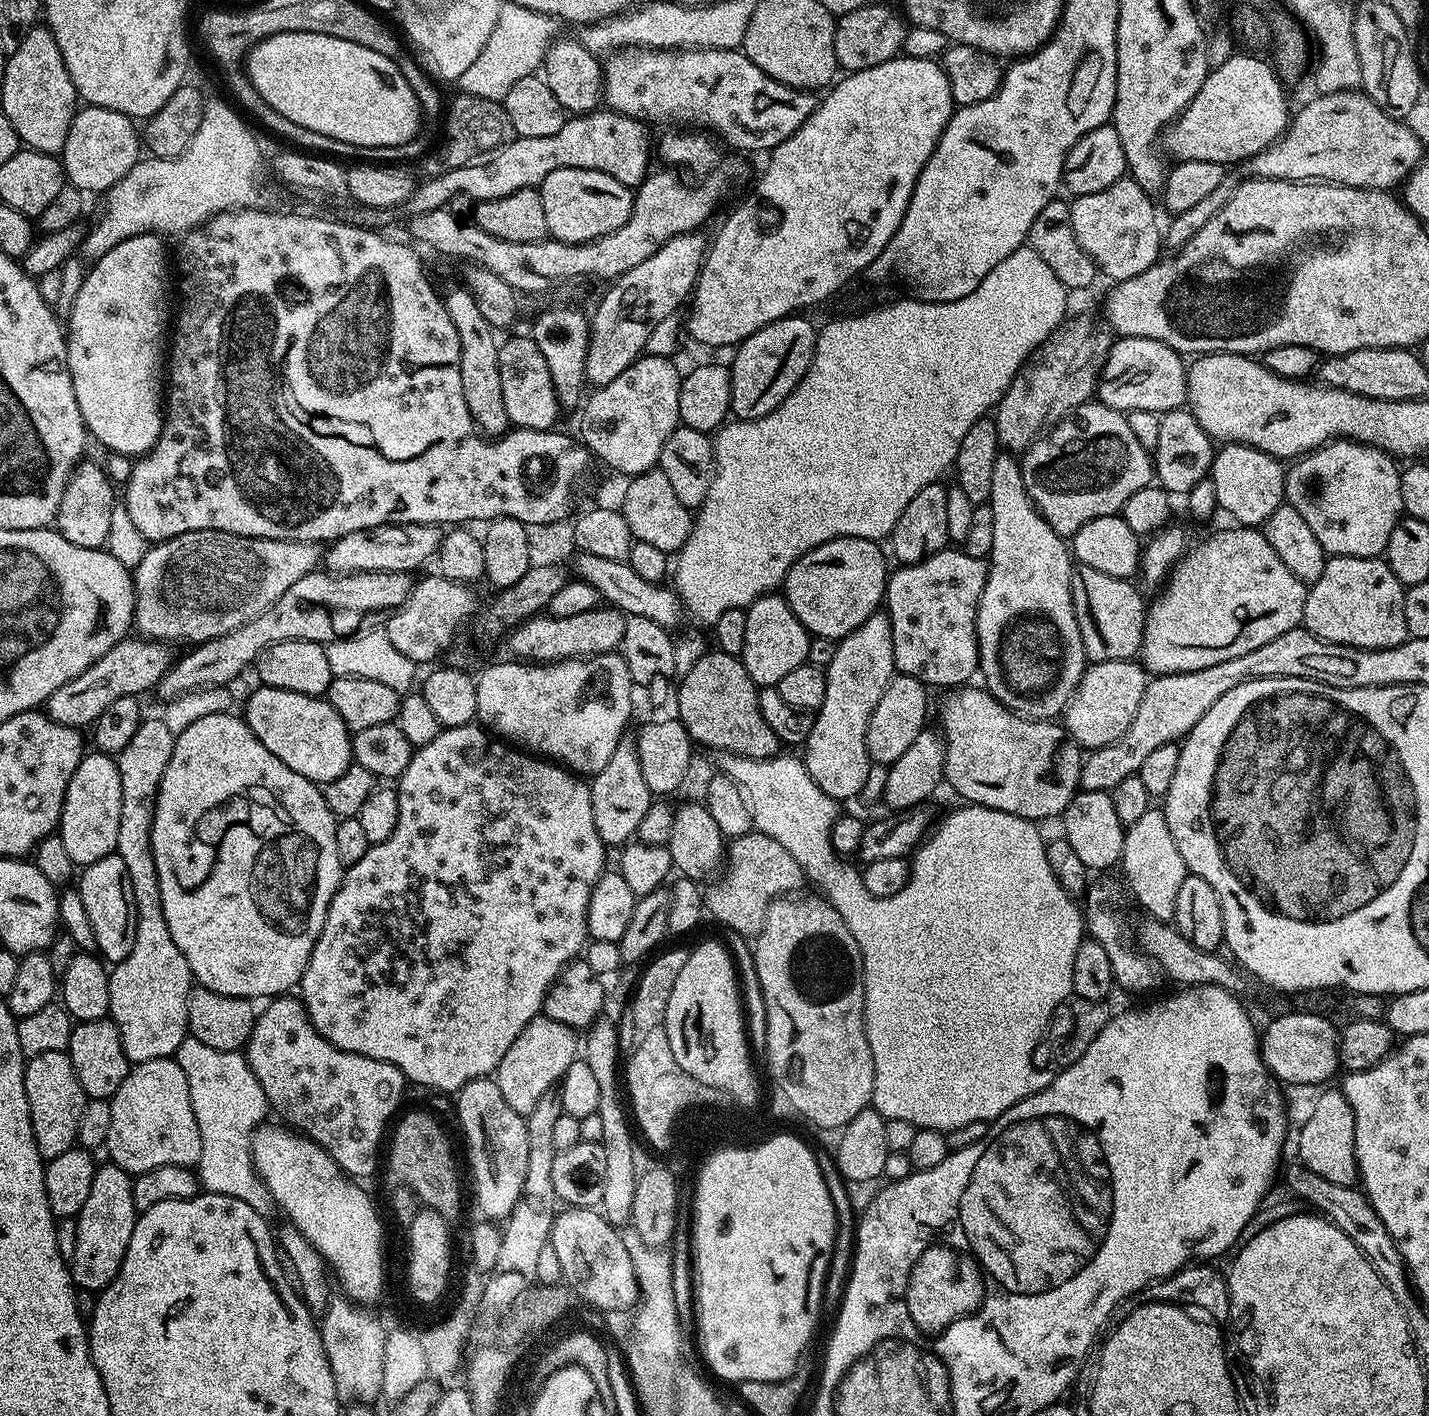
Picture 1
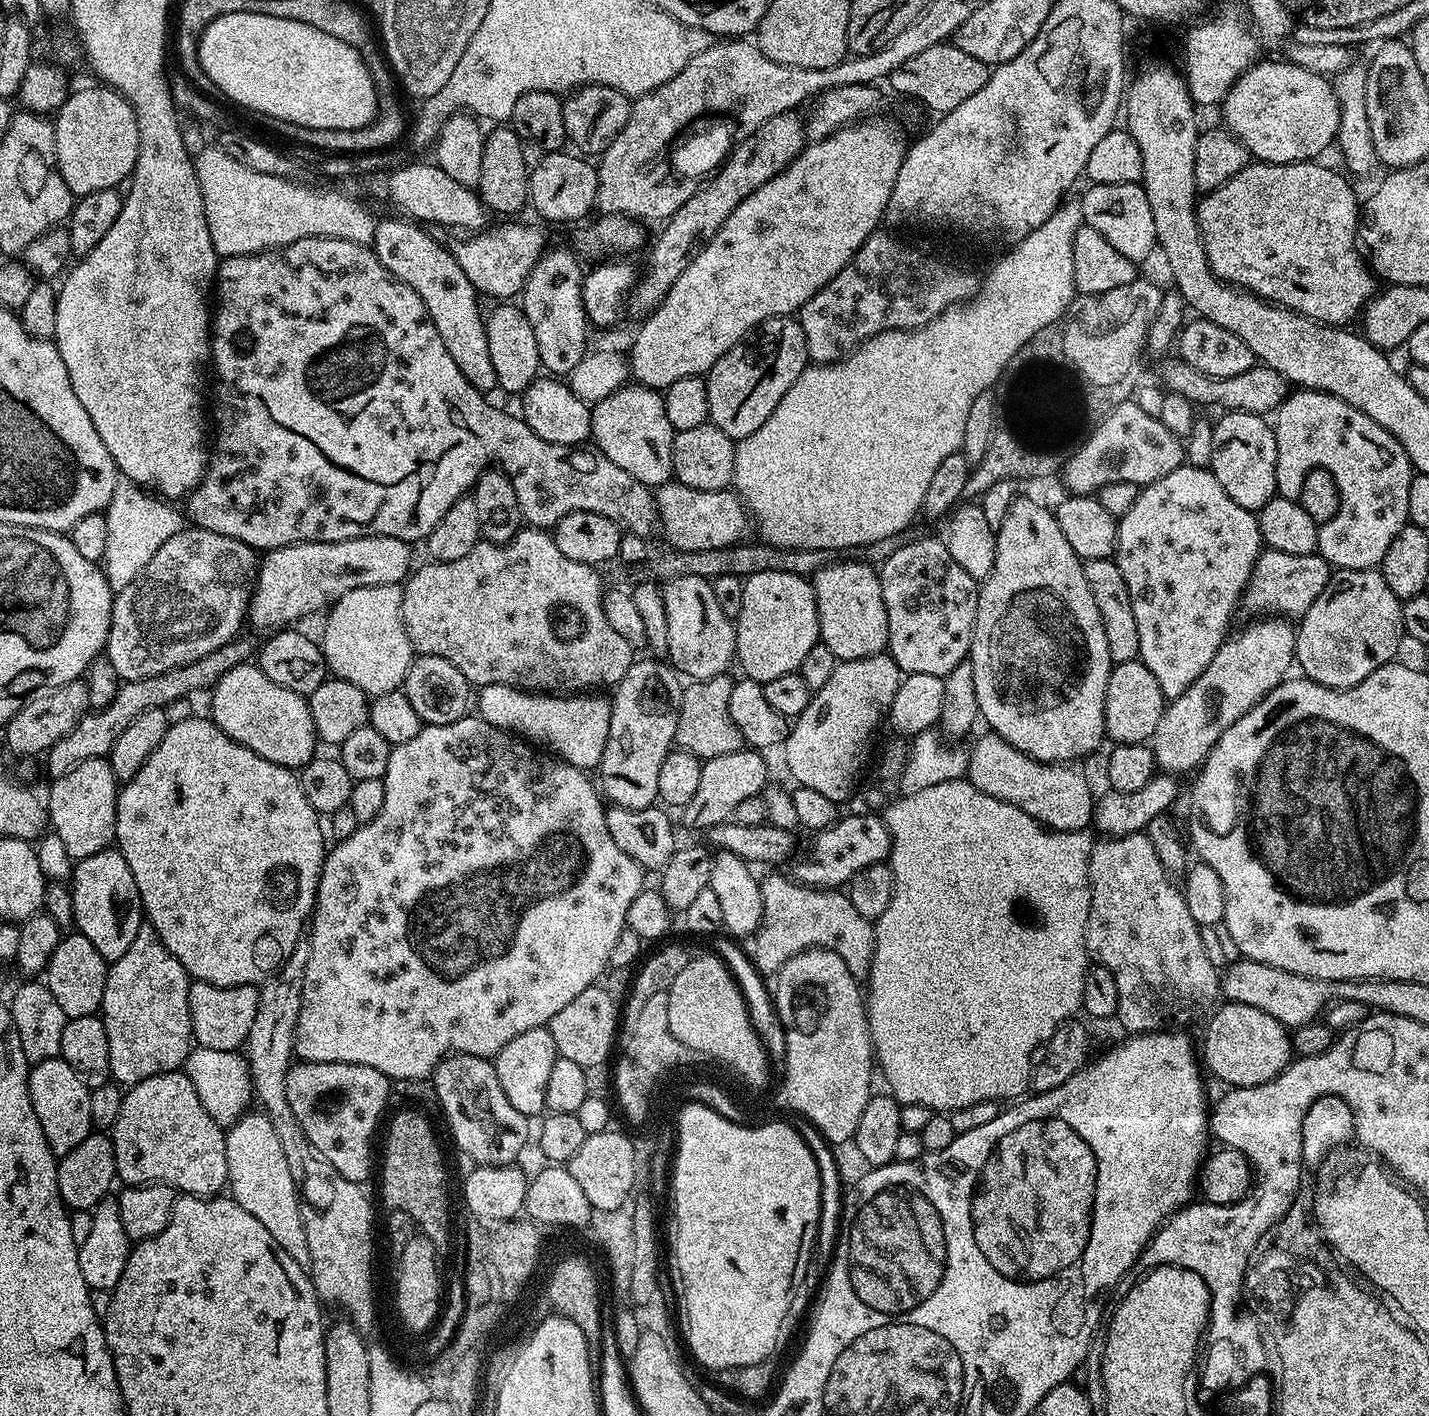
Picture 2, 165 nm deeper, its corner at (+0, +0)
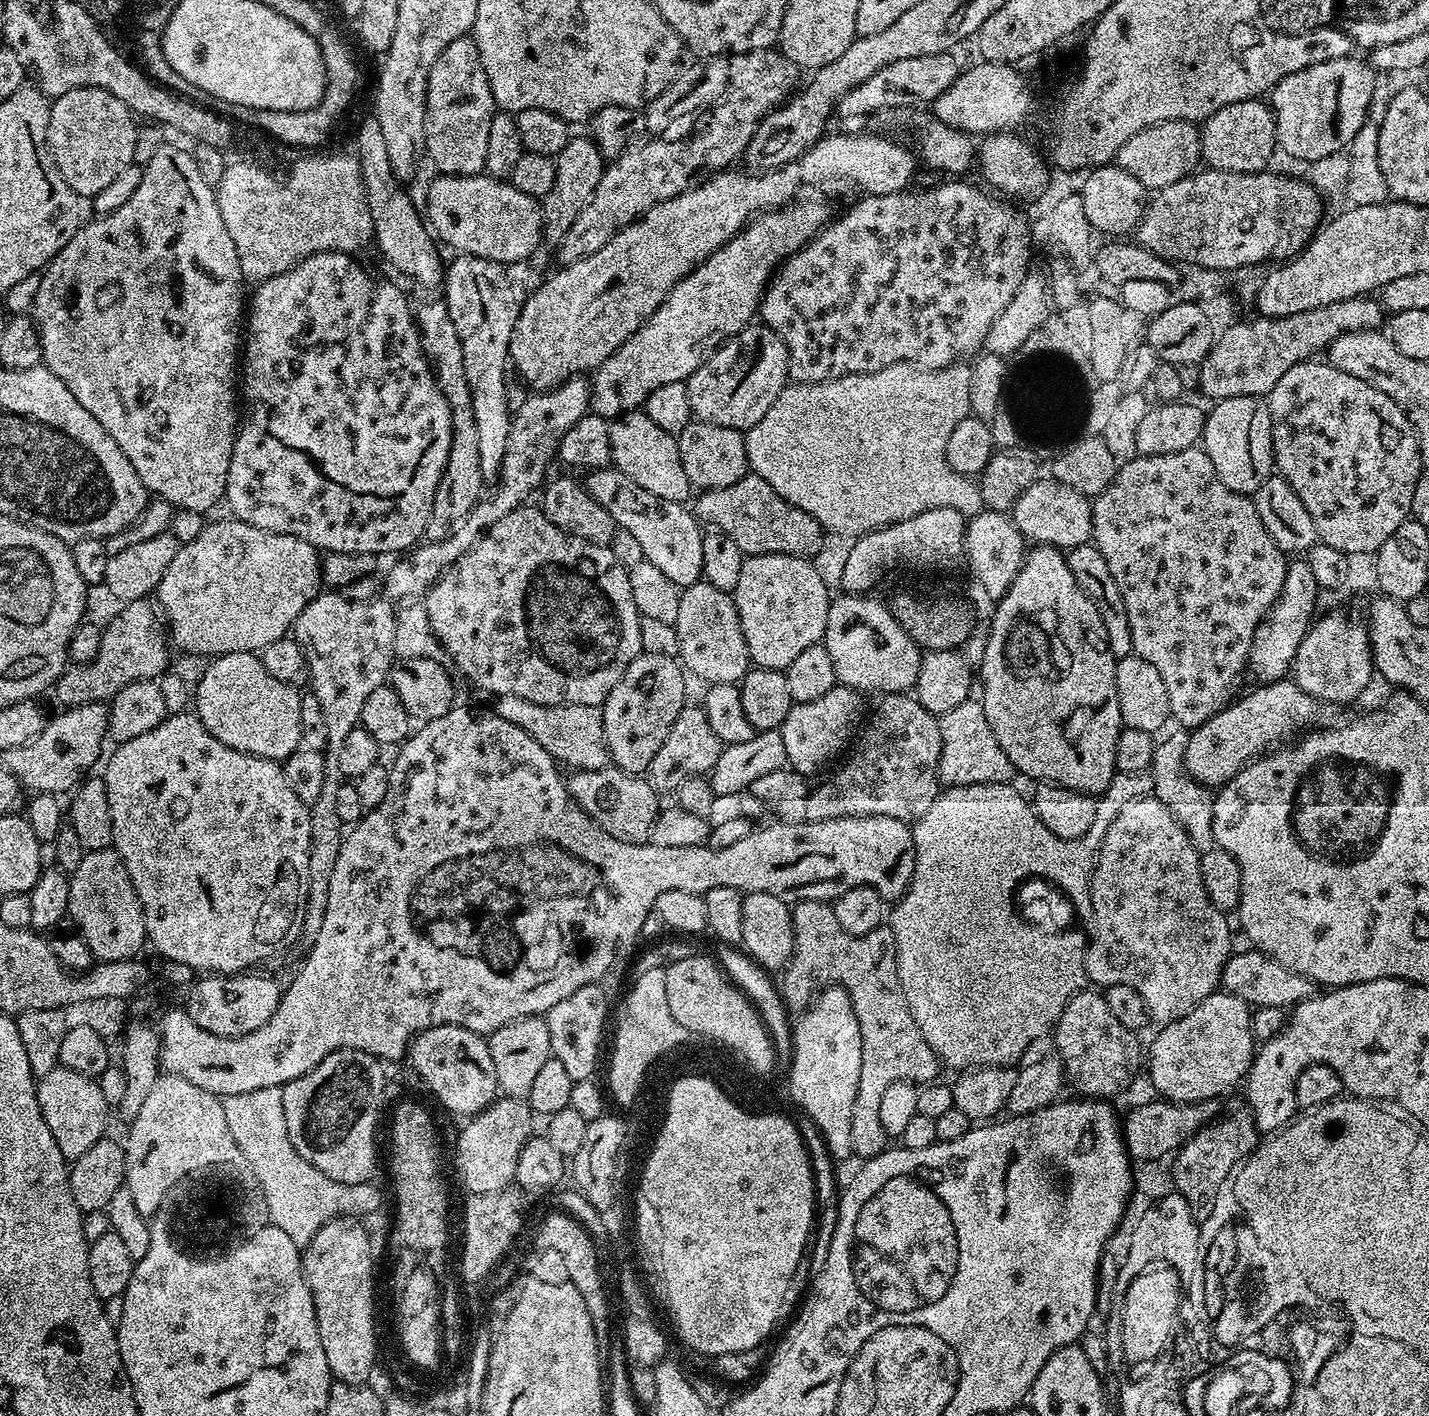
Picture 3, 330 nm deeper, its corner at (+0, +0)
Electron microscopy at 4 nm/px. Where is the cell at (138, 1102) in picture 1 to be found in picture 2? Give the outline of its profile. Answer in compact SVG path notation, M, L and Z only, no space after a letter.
M183 1071L163 1072L131 1085L124 1092L122 1110L110 1129L117 1177L125 1185L169 1184L177 1193L211 1198L221 1195L228 1183L225 1129L216 1124L199 1101L191 1080Z

